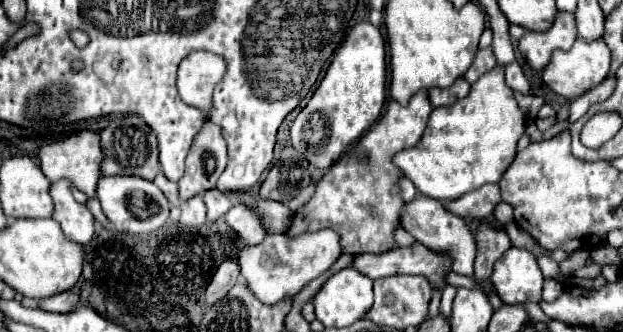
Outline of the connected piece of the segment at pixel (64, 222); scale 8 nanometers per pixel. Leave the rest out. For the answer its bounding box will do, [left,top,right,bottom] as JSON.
[49,178,93,244]

